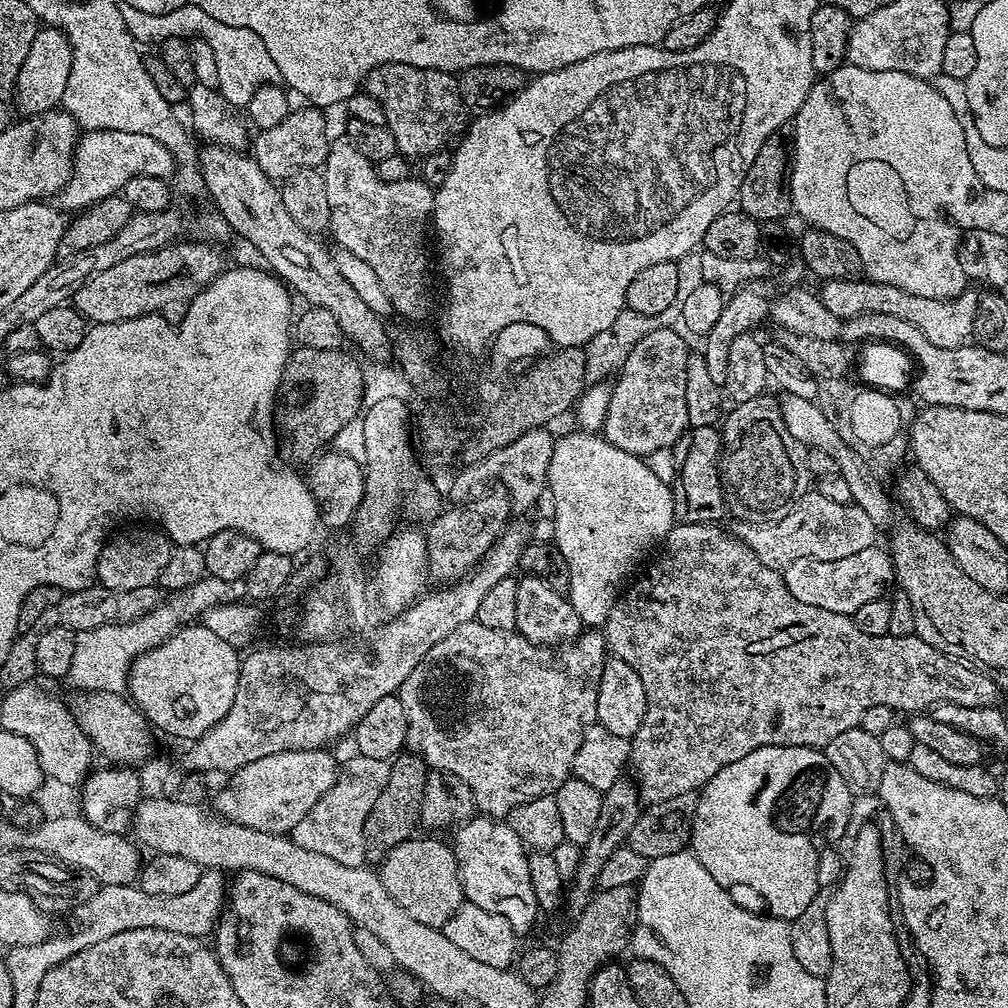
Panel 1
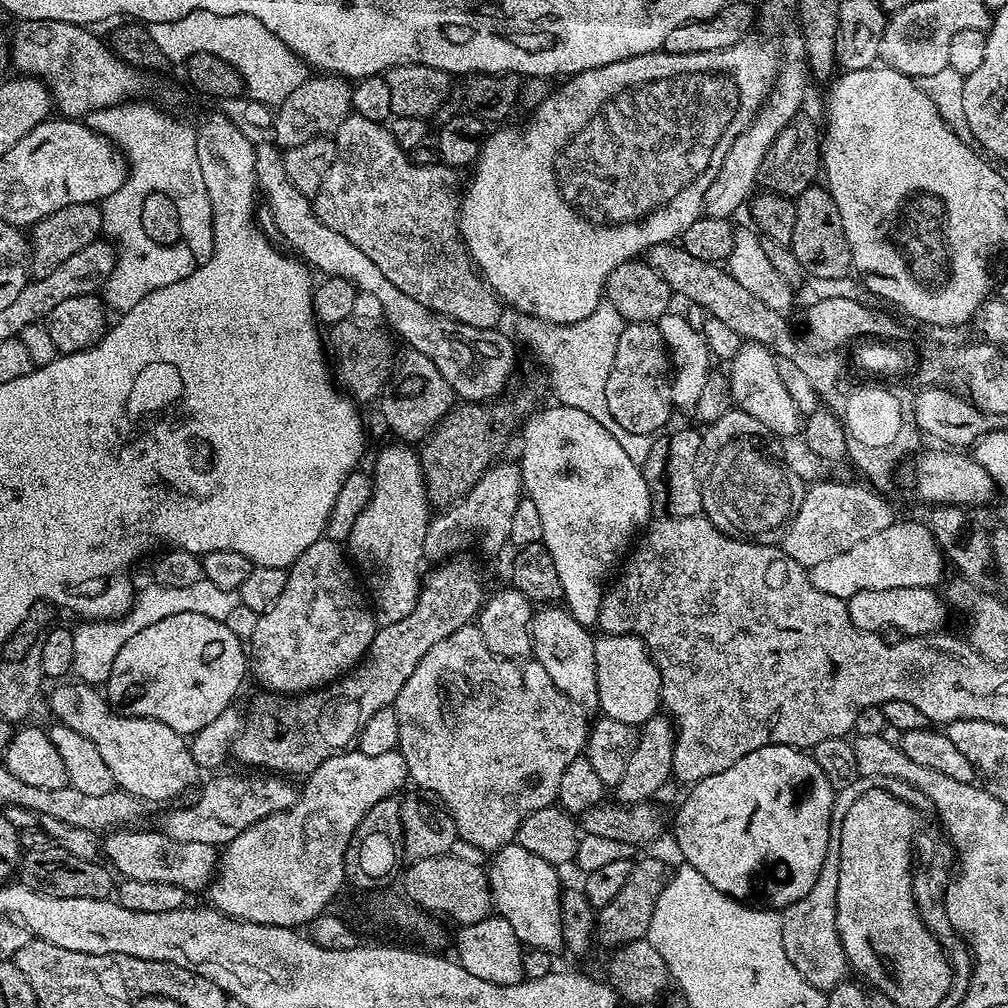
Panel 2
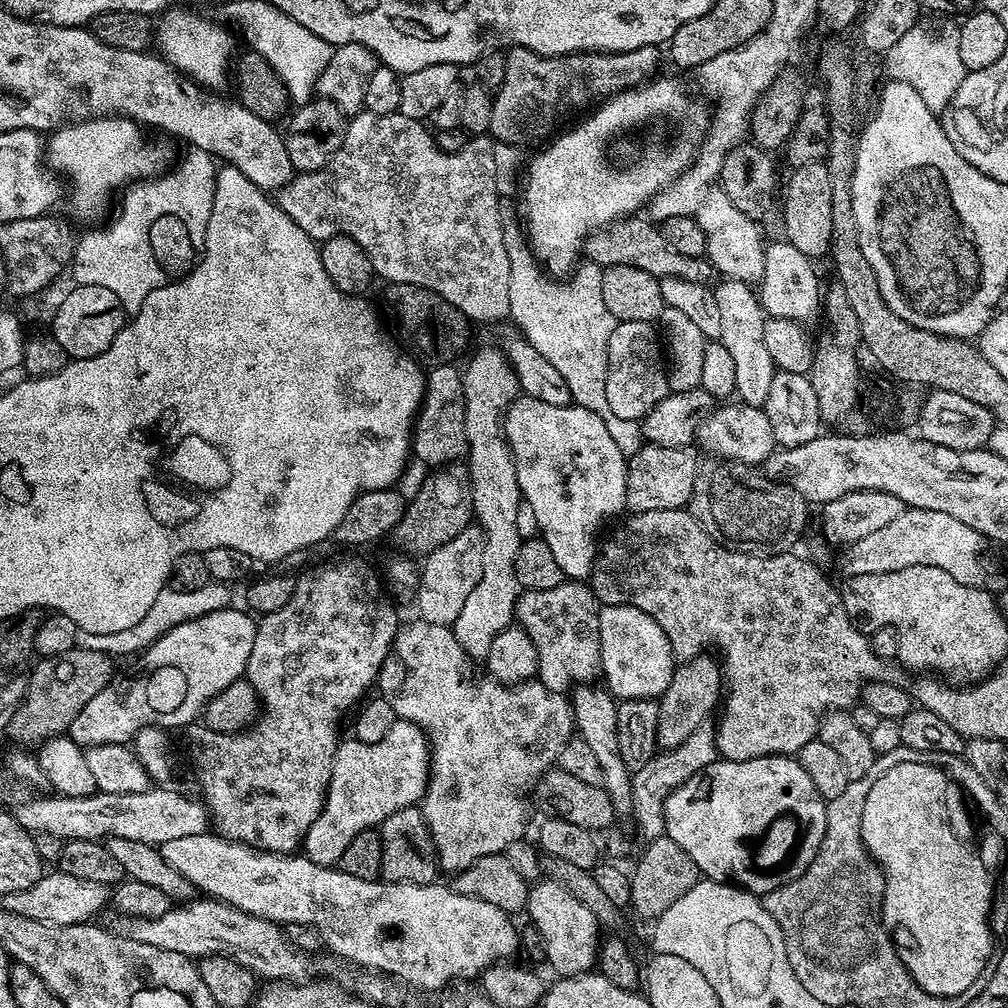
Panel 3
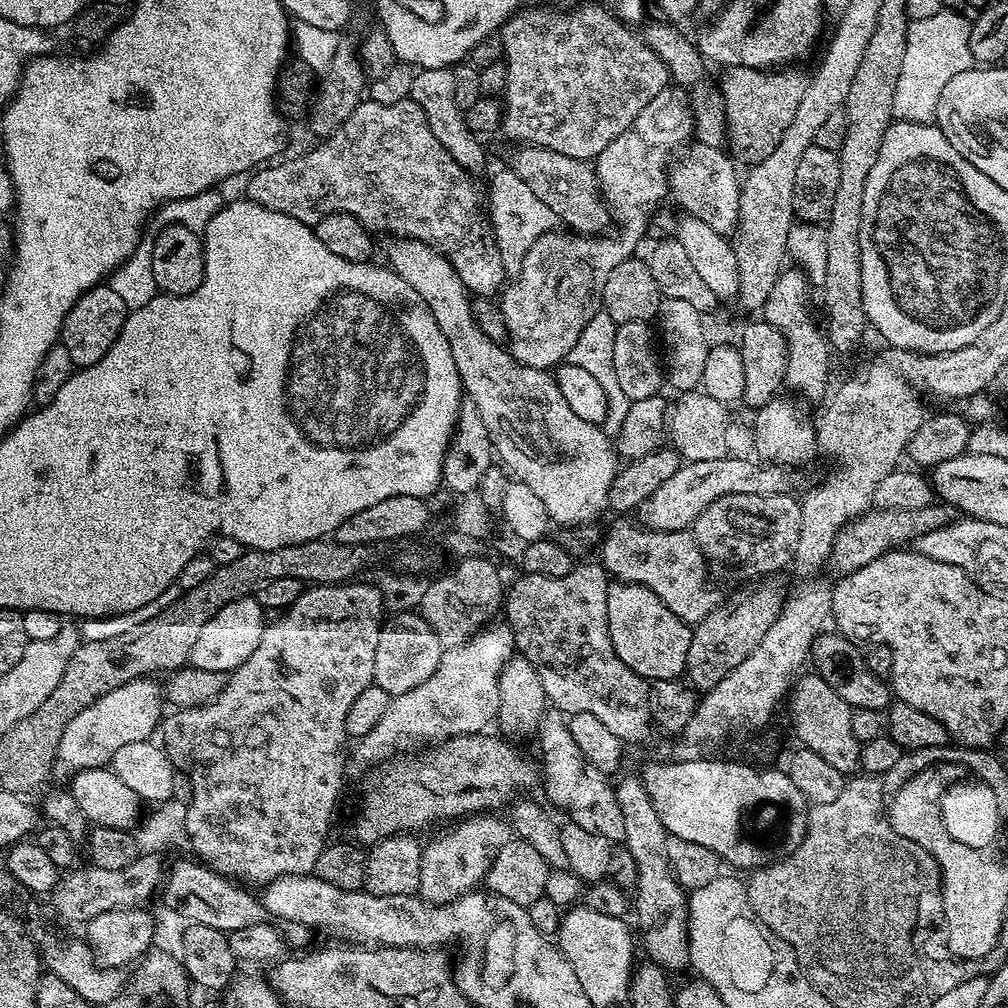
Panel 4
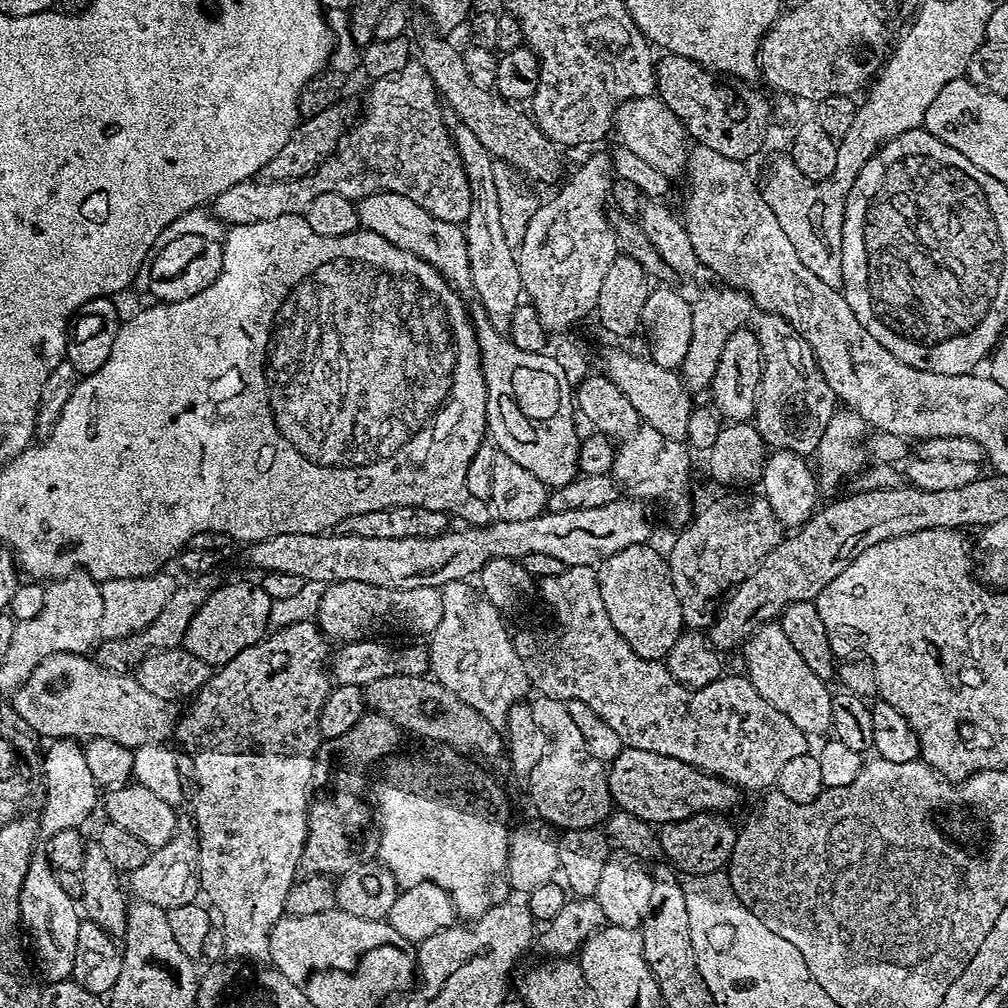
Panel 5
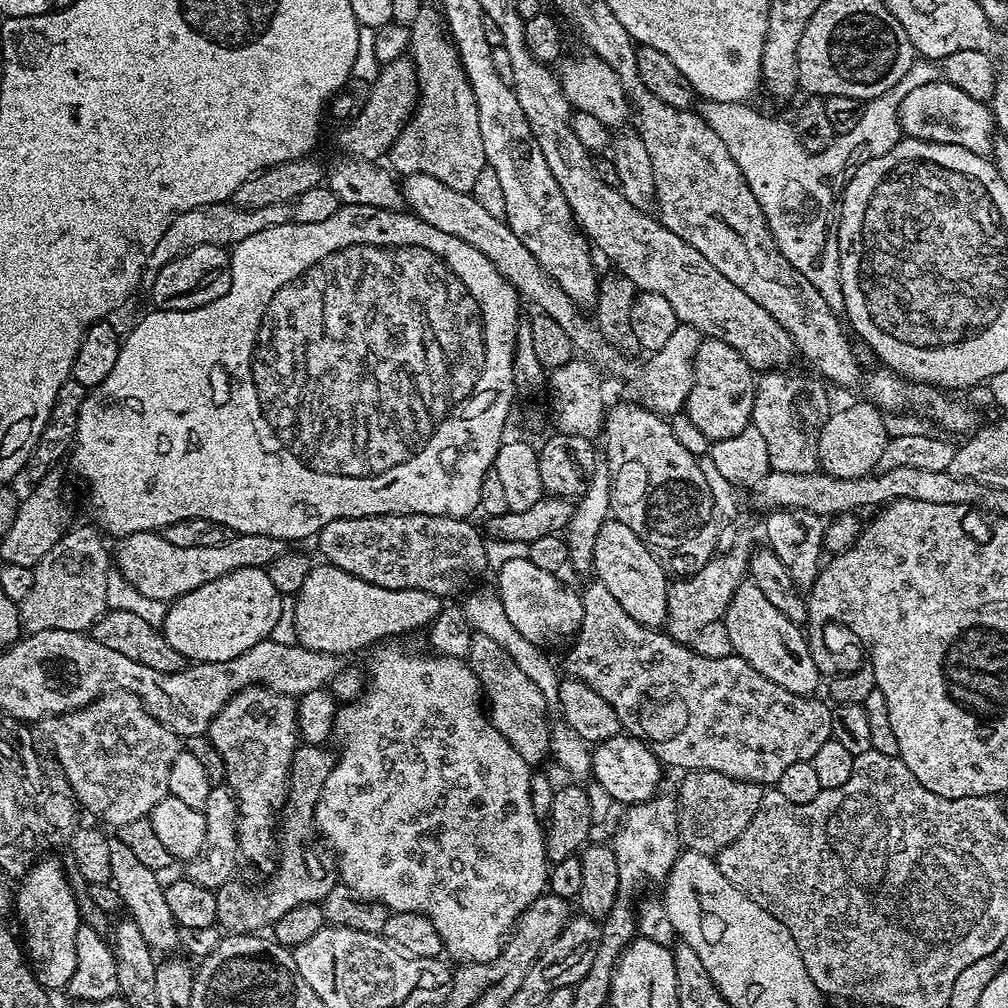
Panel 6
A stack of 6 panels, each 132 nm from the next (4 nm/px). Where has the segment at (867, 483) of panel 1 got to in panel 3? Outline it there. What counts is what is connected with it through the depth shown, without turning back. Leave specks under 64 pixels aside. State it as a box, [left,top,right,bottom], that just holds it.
[715,278,778,408]

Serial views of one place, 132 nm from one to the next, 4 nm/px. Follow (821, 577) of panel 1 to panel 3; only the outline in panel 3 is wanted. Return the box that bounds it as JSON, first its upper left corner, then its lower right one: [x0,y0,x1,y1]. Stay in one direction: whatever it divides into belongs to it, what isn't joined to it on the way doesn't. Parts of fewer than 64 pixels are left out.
[840,507,1004,594]

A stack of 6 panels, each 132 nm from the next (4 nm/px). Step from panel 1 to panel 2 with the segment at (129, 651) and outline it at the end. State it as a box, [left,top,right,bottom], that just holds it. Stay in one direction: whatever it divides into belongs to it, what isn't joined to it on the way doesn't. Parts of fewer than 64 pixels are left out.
[72,580,241,686]

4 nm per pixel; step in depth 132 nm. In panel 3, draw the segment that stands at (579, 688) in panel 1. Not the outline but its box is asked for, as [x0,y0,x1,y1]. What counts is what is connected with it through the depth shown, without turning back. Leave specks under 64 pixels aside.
[378,618,574,874]

